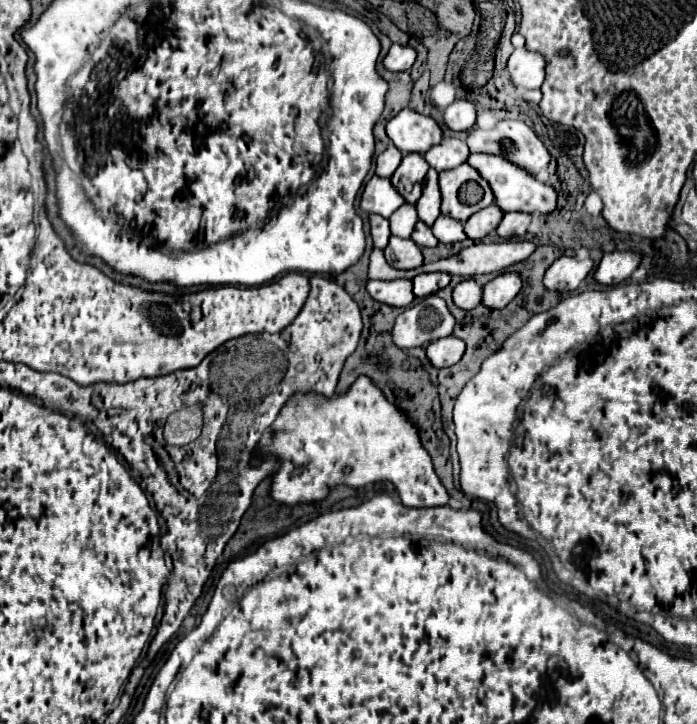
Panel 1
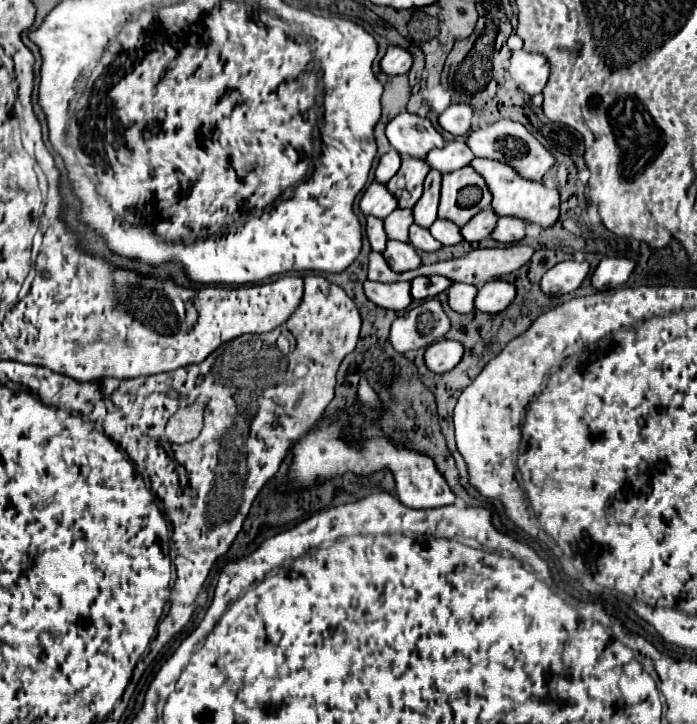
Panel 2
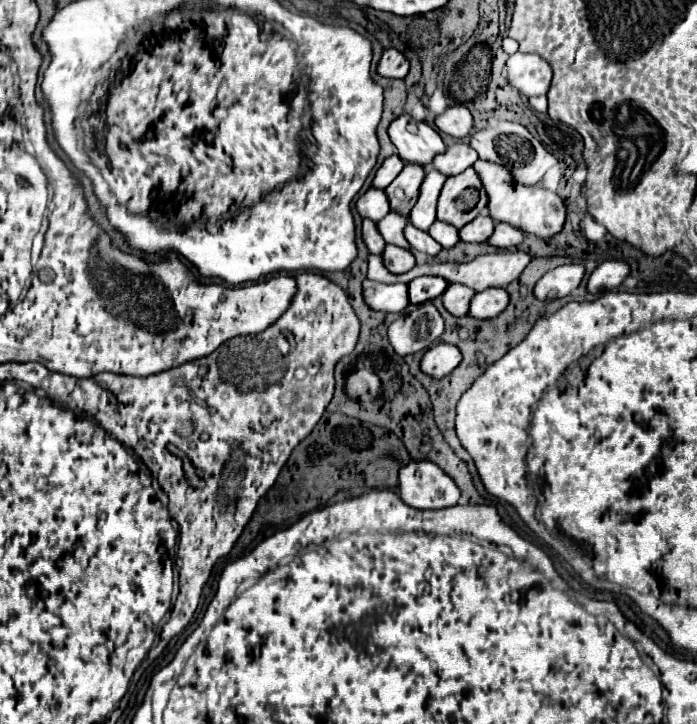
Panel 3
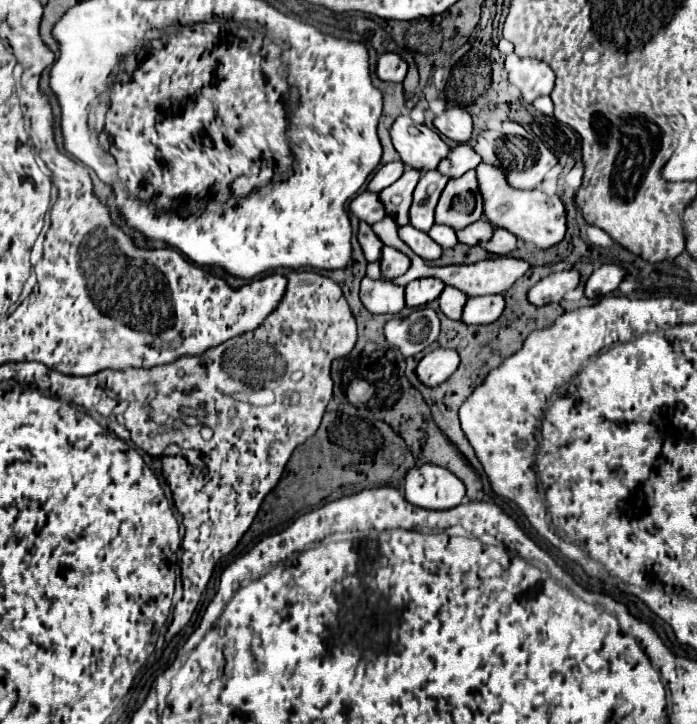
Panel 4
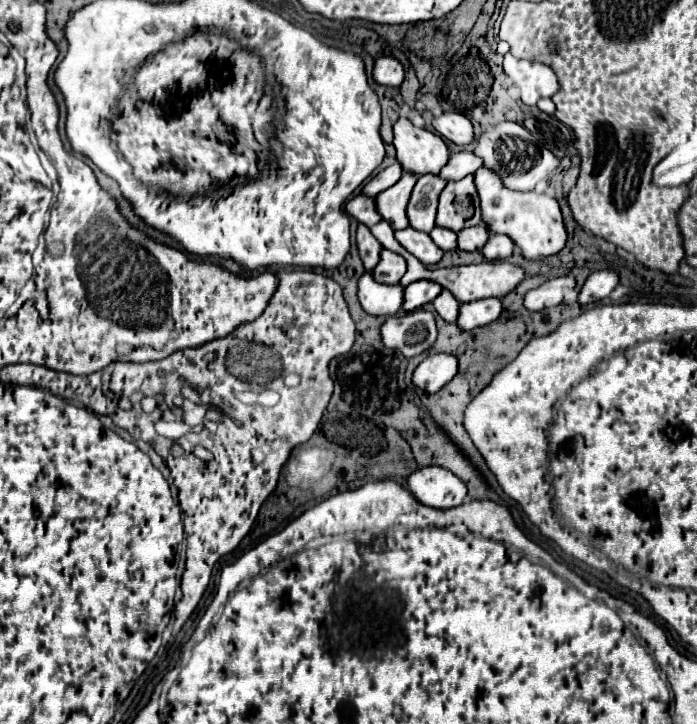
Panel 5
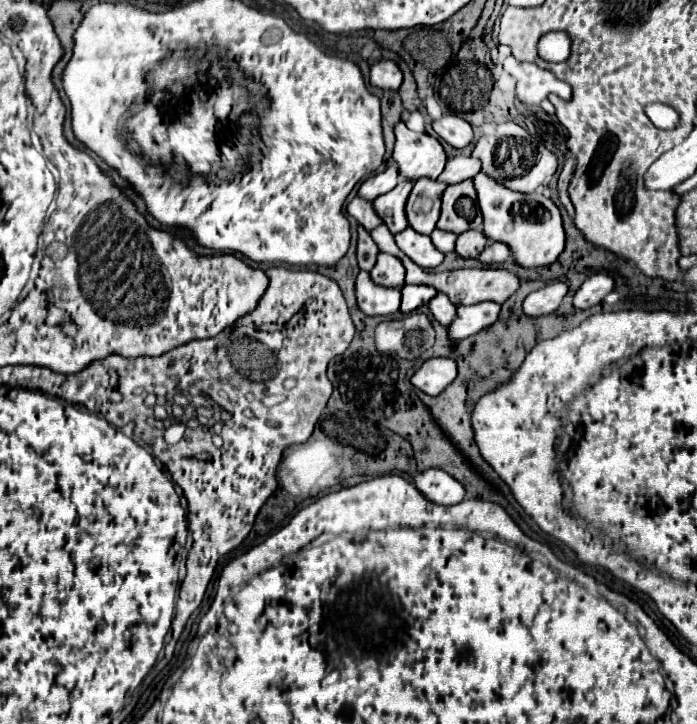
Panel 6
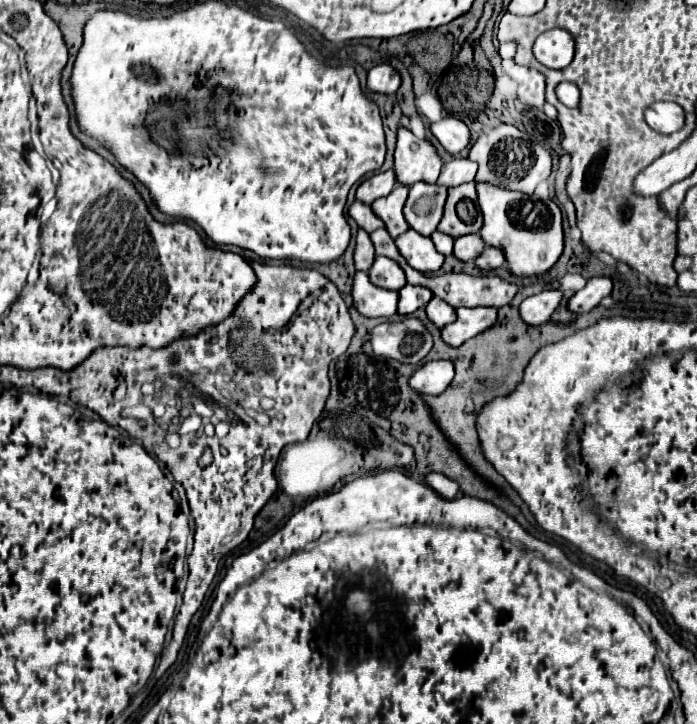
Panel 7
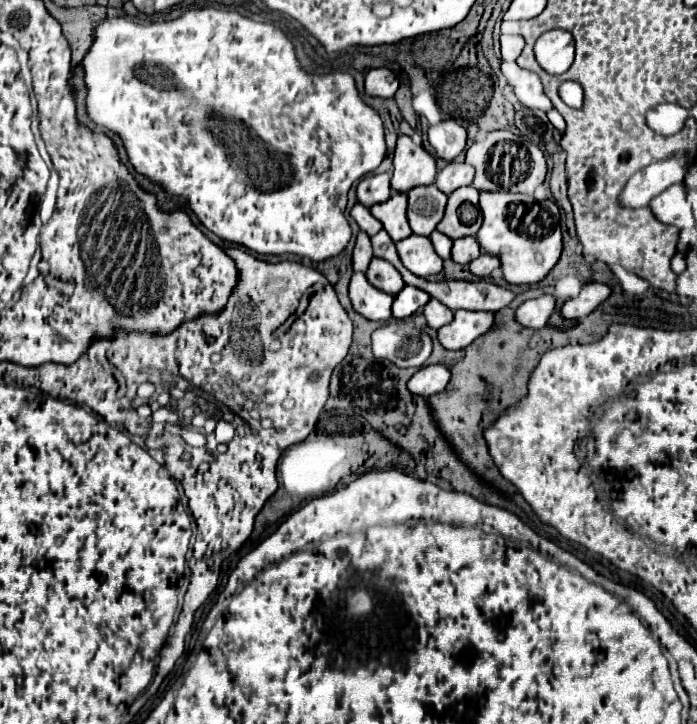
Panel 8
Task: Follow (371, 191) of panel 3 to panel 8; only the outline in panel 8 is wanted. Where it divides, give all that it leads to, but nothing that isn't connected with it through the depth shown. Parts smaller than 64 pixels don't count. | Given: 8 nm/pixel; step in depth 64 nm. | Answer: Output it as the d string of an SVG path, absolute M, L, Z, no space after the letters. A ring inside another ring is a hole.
M356 202L354 208L350 210L350 216L356 220L356 224L360 226L360 230L364 230L368 236L374 236L378 230L382 230L382 222L378 222L372 214L370 208L366 208L364 204Z

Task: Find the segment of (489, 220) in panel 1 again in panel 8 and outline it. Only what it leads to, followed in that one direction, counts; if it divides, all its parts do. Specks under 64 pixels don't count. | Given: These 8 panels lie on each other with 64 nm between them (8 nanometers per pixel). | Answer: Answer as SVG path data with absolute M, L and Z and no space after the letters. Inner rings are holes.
M474 236L454 240L454 246L452 246L452 260L454 262L470 264L480 254L482 254L482 248L480 248L480 244L478 244L478 240Z

